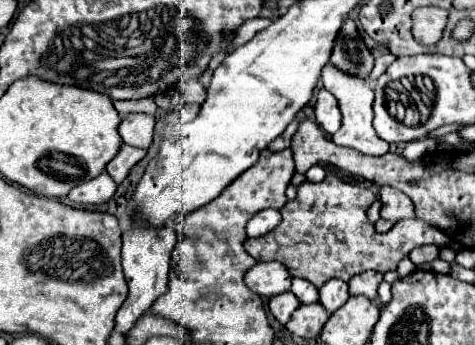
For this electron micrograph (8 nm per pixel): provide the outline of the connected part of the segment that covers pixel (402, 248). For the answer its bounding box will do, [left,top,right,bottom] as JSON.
[244,173,448,289]

